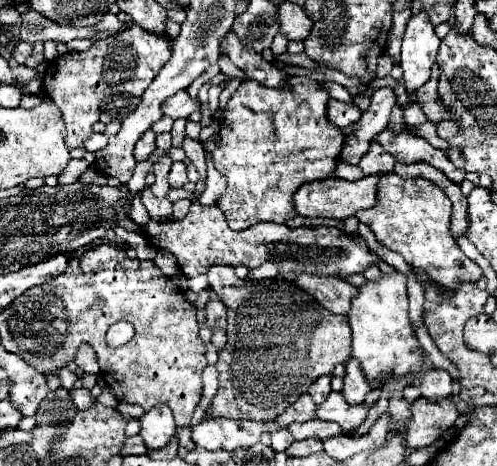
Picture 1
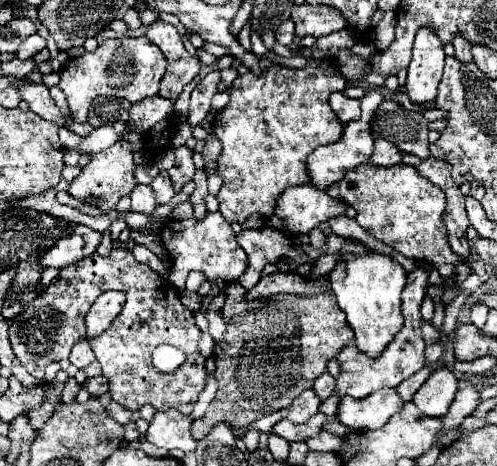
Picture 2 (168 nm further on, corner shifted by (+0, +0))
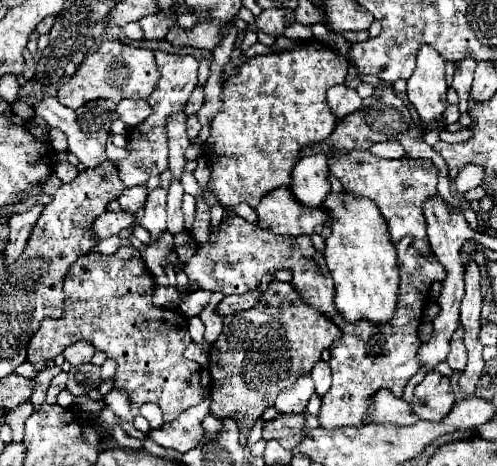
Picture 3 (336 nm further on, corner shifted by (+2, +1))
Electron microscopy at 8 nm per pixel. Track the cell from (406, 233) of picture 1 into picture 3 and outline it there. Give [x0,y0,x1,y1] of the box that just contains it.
[329,150,437,256]

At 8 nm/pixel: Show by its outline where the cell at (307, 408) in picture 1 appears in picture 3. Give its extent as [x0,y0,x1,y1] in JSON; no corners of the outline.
[277,376,313,414]

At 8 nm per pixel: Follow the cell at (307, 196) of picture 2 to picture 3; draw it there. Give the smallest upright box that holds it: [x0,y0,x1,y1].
[255,186,327,234]

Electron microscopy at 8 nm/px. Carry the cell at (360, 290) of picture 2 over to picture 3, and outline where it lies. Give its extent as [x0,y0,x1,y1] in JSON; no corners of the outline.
[321,192,399,324]

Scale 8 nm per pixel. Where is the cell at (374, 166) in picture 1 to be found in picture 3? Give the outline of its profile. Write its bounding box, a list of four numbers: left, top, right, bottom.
[371,142,405,158]

